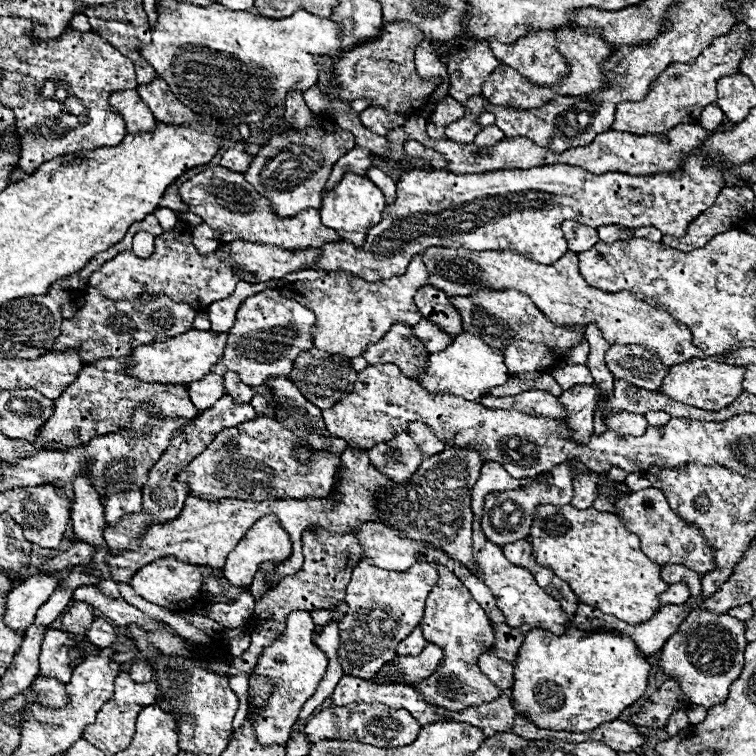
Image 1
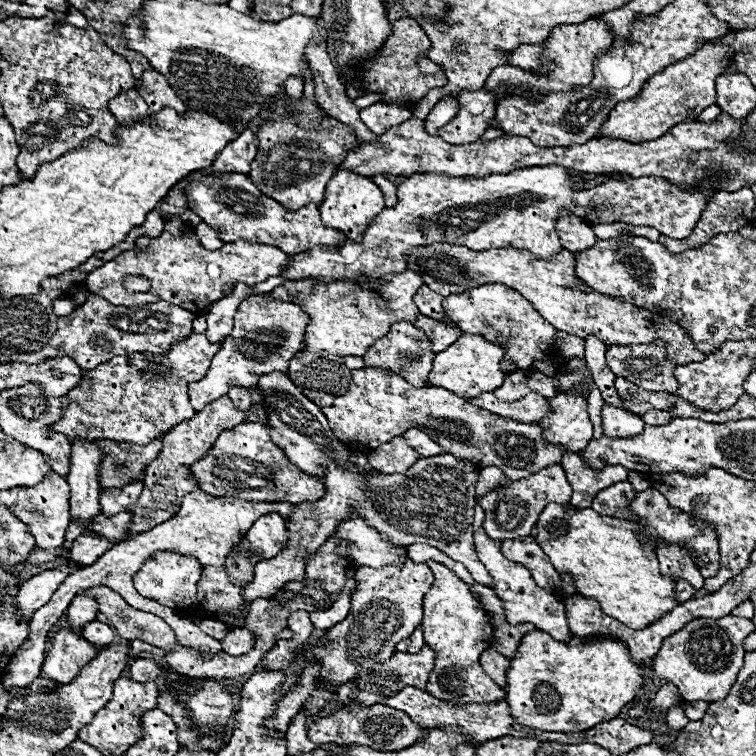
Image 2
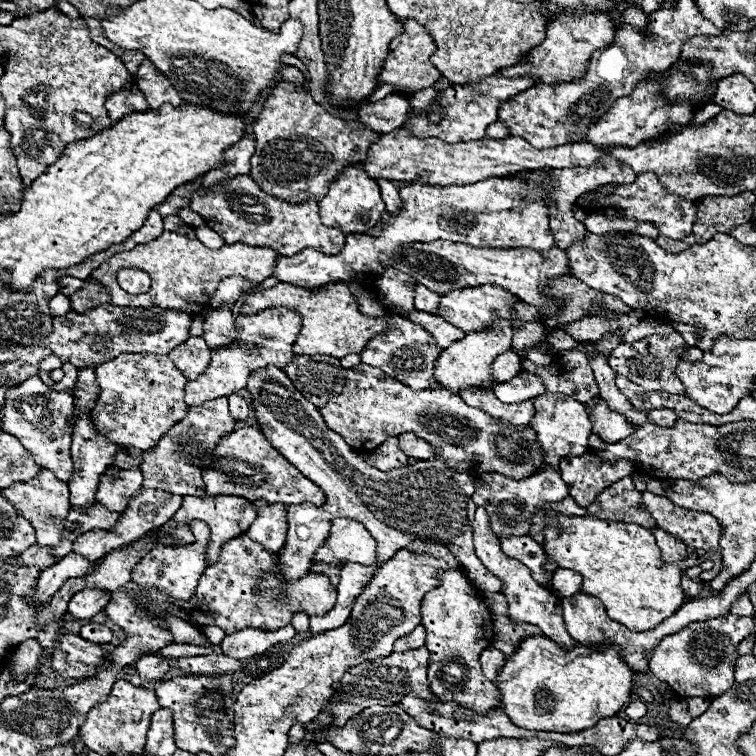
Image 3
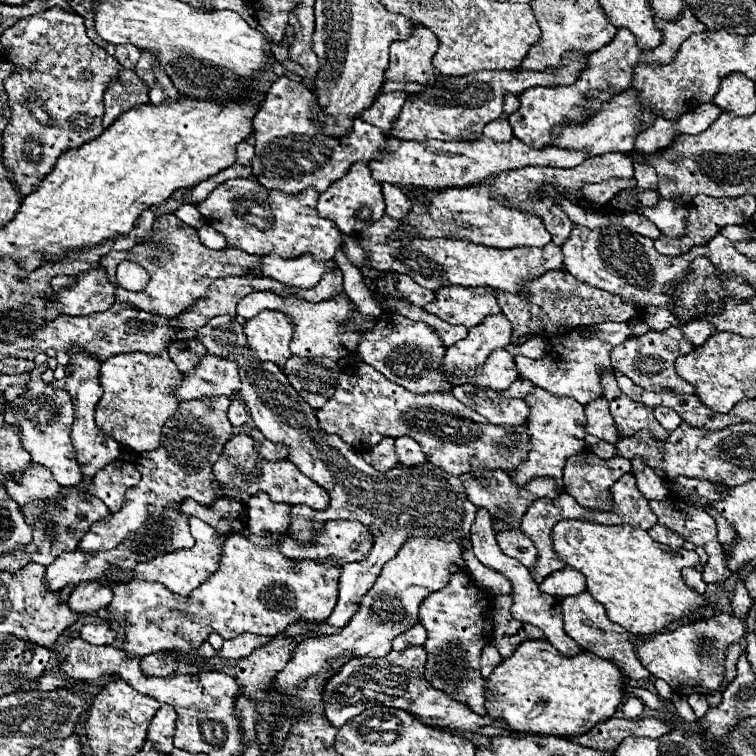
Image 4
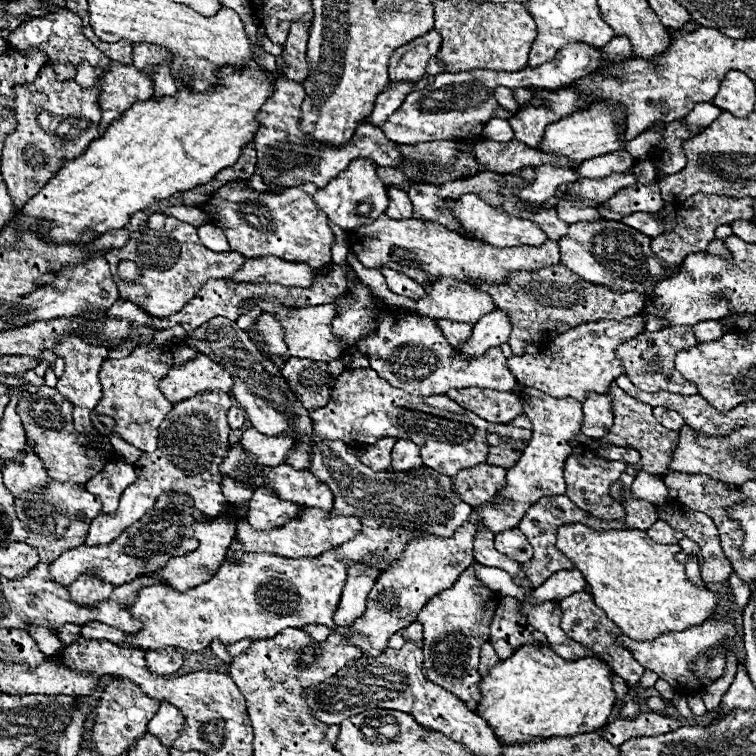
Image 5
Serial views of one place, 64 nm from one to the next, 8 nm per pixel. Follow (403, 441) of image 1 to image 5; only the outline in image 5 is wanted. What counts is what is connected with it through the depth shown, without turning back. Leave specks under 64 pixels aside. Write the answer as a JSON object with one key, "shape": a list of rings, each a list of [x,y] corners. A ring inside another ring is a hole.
{"shape":[[[394,438],[378,440],[378,444],[374,444],[374,446],[370,446],[370,448],[362,448],[358,456],[360,456],[360,460],[362,460],[368,468],[372,468],[372,470],[376,470],[376,472],[390,470],[390,466],[392,466],[392,456],[390,456],[390,452],[392,452],[394,442],[396,442]]]}

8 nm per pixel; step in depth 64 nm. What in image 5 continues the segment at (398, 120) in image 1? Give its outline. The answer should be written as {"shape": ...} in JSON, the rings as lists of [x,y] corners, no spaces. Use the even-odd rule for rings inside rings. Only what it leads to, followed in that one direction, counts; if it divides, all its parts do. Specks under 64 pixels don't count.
{"shape":[[[402,80],[402,82],[392,84],[390,88],[386,88],[382,94],[378,94],[374,110],[366,118],[366,122],[374,124],[374,126],[382,126],[386,122],[386,118],[390,118],[400,108],[402,100],[412,92],[412,86],[414,86],[414,82]]]}

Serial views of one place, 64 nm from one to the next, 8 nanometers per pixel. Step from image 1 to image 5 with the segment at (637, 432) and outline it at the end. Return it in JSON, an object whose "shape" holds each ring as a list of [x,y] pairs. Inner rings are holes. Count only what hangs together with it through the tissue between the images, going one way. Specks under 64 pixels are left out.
{"shape":[[[590,394],[584,406],[584,422],[582,422],[582,434],[590,438],[604,438],[612,426],[614,414],[612,414],[612,402],[608,400],[608,394]]]}

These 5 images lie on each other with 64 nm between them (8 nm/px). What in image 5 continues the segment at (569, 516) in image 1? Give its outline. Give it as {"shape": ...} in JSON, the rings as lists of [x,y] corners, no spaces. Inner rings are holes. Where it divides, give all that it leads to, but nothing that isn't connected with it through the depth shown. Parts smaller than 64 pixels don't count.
{"shape":[[[562,524],[556,546],[584,574],[594,602],[632,640],[654,640],[666,632],[698,626],[716,610],[718,596],[696,588],[686,578],[684,564],[676,562],[680,546],[656,544],[644,530],[594,530],[584,524]]]}

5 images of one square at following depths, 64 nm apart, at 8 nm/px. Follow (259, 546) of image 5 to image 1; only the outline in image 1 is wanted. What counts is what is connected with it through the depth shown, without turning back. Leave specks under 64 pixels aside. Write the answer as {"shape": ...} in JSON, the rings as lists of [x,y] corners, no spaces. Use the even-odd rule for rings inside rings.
{"shape":[[[362,524],[356,532],[364,546],[362,558],[368,558],[378,568],[406,570],[418,562],[418,552],[430,548],[428,542],[408,540],[398,530],[384,524]]]}

